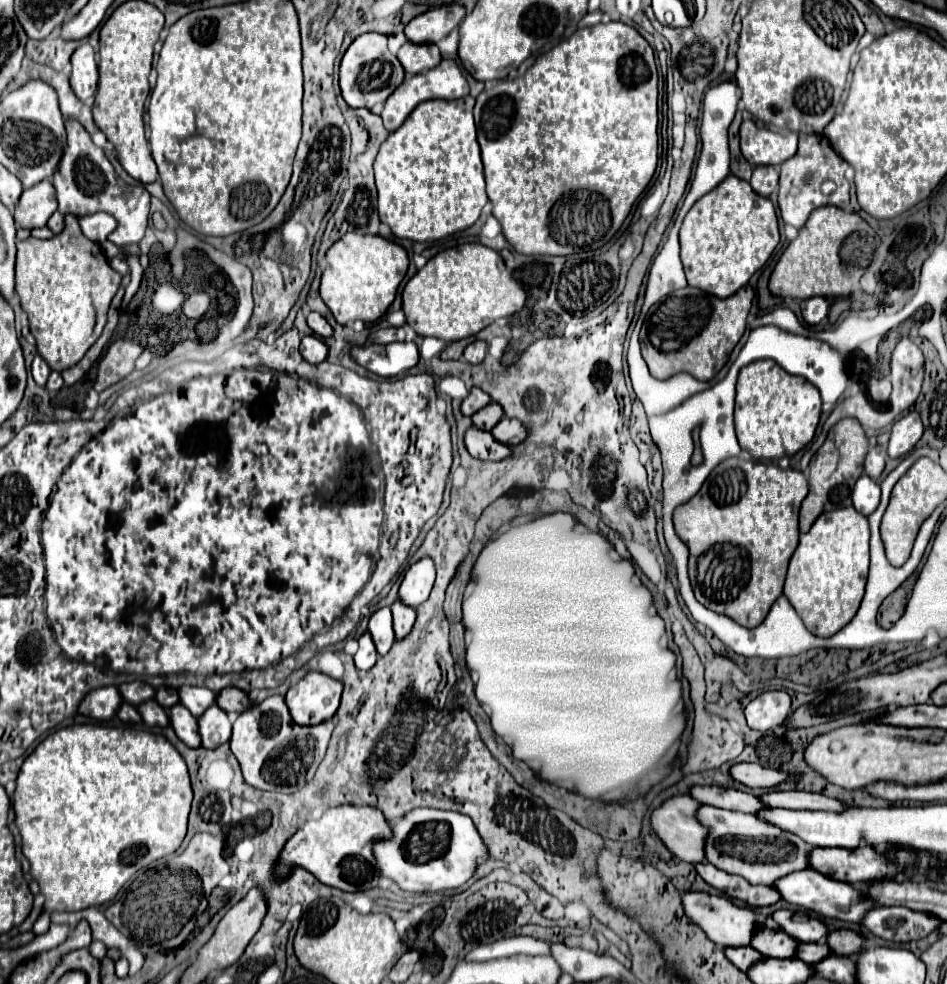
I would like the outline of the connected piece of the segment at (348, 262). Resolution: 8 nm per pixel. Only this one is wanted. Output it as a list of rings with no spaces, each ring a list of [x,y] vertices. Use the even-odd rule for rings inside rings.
[[[345,234],[325,254],[327,268],[321,276],[319,294],[339,324],[355,320],[375,322],[395,300],[397,288],[407,274],[409,258],[405,248],[381,236]]]

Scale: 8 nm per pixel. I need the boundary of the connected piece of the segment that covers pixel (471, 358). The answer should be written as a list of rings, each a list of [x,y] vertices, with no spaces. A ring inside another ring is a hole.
[[[475,340],[475,342],[471,342],[471,344],[465,348],[463,358],[465,358],[467,362],[471,362],[471,364],[479,364],[479,362],[483,362],[485,352],[487,352],[487,344],[485,344],[483,340]]]

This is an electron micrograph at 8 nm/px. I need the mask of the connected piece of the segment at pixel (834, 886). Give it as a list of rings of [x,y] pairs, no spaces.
[[[805,868],[801,872],[791,872],[789,876],[783,876],[781,880],[777,880],[777,884],[773,888],[777,888],[777,892],[781,892],[781,898],[789,904],[801,906],[803,910],[815,912],[825,918],[837,918],[837,920],[845,920],[845,922],[861,922],[865,912],[875,908],[873,902],[861,898],[859,888],[853,888],[847,882],[827,878],[813,868]]]

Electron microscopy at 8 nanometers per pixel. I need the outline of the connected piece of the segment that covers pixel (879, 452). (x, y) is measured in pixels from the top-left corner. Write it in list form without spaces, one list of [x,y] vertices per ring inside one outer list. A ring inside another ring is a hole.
[[[873,446],[865,458],[865,474],[871,476],[873,480],[877,480],[885,468],[885,462],[887,462],[887,450],[885,446]]]

